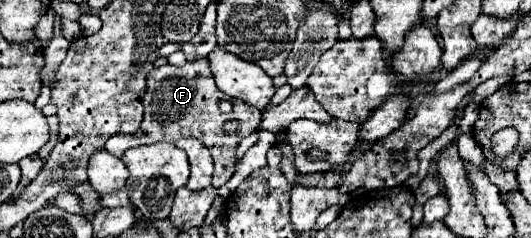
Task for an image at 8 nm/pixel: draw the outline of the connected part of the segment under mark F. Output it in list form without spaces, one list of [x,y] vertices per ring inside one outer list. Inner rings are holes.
[[[199,57],[195,61],[187,61],[183,67],[173,67],[173,65],[163,65],[153,69],[147,75],[147,93],[143,97],[143,105],[145,105],[145,119],[141,123],[141,129],[133,135],[115,135],[105,143],[105,149],[115,155],[115,157],[123,157],[123,153],[131,147],[139,147],[139,145],[149,145],[149,143],[157,143],[157,141],[169,141],[175,143],[181,137],[195,137],[199,139],[213,155],[213,161],[217,163],[217,171],[213,173],[213,187],[223,187],[233,171],[235,171],[235,149],[239,145],[239,141],[247,135],[251,135],[253,131],[257,131],[259,123],[261,123],[261,111],[249,107],[247,103],[235,99],[231,101],[231,97],[227,97],[223,91],[217,89],[215,85],[215,75],[211,73],[209,61],[207,57]],[[229,101],[231,103],[231,111],[223,113],[219,103]],[[227,121],[237,121],[239,129],[235,135],[227,135],[223,131],[223,125]]]

